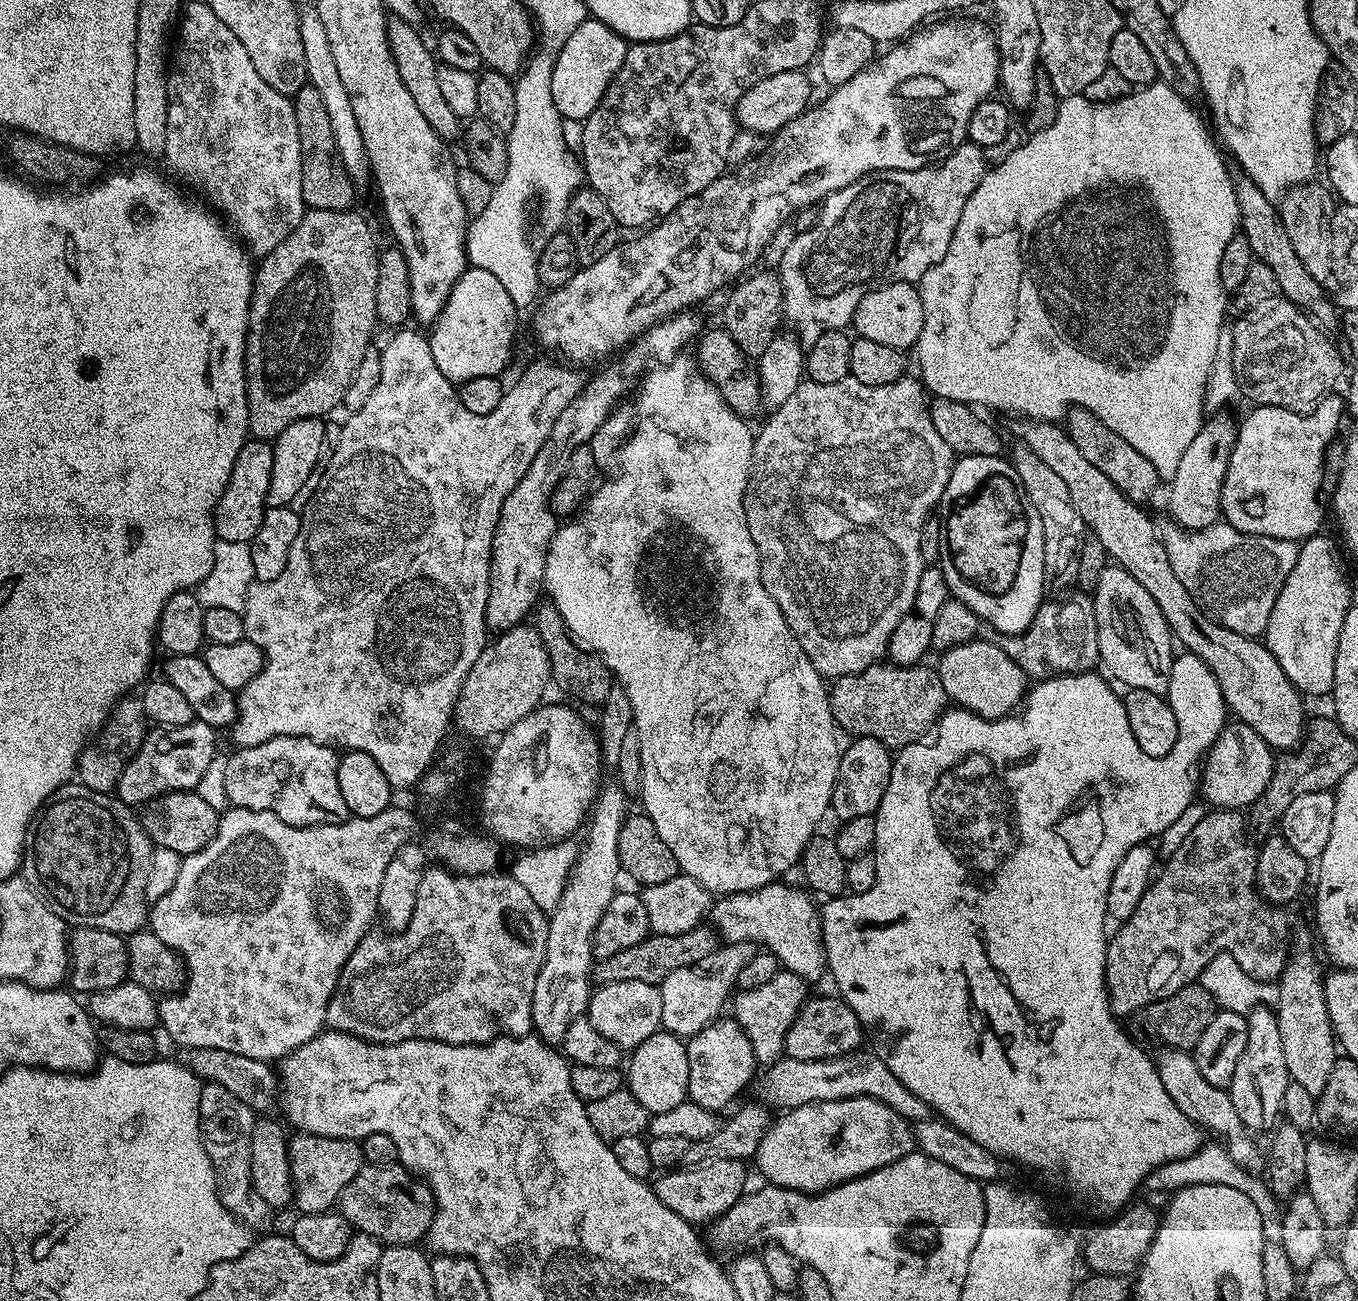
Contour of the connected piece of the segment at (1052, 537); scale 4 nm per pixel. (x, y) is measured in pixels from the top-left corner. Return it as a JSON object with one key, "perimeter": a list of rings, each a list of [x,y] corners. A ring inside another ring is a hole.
{"perimeter":[[[1013,443],[1010,463],[1022,478],[1022,486],[1026,490],[1026,498],[1030,498],[1034,510],[1038,510],[1038,518],[1042,518],[1042,538],[1044,539],[1044,578],[1049,589],[1053,593],[1060,594],[1077,583],[1078,578],[1078,556],[1082,550],[1082,544],[1086,537],[1086,529],[1082,522],[1082,514],[1070,502],[1070,494],[1066,491],[1066,486],[1062,483],[1062,478],[1058,478],[1055,470],[1050,470],[1034,450],[1030,450],[1026,445]]]}

